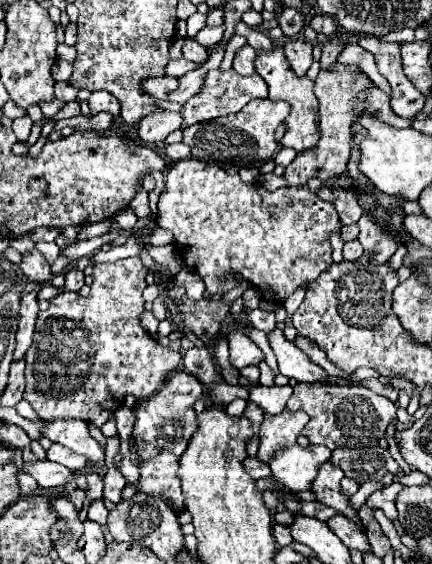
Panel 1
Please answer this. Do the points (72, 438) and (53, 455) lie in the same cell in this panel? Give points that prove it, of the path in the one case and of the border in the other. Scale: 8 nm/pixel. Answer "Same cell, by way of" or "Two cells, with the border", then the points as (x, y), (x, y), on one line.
Two cells, with the border (53, 444), (59, 443), (60, 445), (65, 445), (74, 453), (77, 453), (81, 456), (86, 456), (89, 459), (90, 465)

